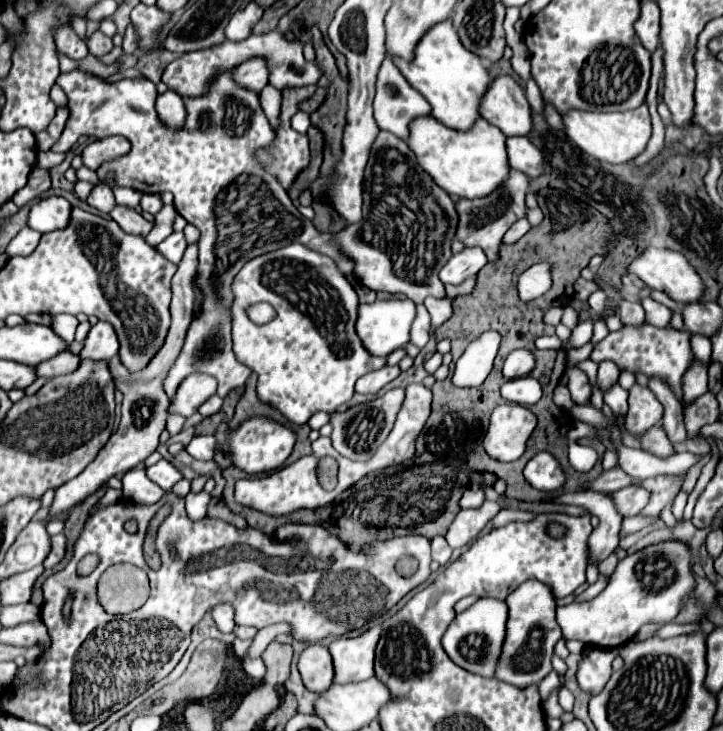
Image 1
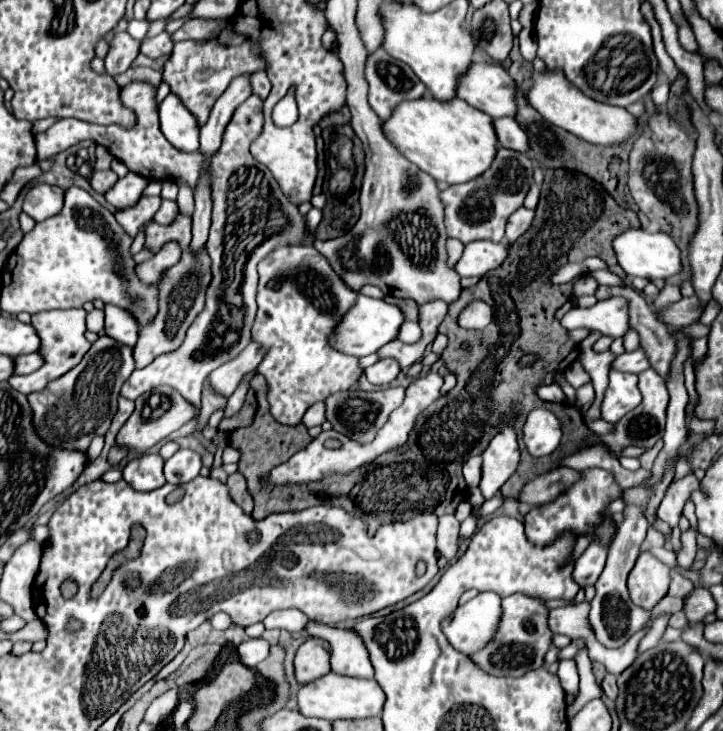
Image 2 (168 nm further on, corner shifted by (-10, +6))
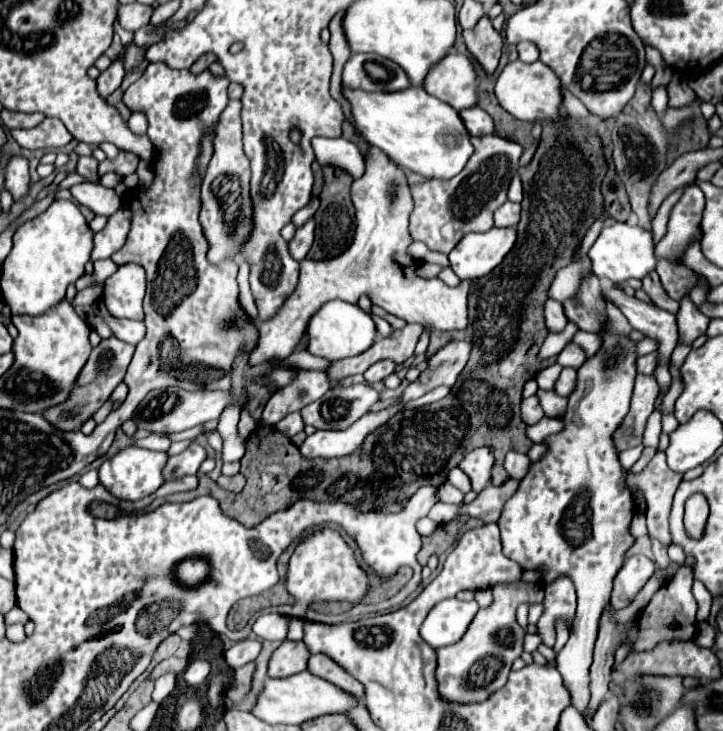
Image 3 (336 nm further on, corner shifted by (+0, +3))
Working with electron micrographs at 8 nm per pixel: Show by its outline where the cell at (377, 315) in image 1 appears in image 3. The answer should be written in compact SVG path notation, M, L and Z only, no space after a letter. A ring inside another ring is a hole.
M340 300L326 302L308 322L308 352L326 360L340 360L348 356L356 356L372 346L376 336L376 326L370 314L360 310L354 304L346 304Z

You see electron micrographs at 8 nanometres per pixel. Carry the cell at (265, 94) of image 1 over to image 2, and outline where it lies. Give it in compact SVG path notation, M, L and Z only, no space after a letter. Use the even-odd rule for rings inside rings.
M258 71L258 73L254 73L254 75L252 75L252 87L254 87L254 93L256 93L256 95L260 95L262 99L266 99L266 97L268 97L268 93L270 93L272 85L270 85L270 79L268 79L266 71Z

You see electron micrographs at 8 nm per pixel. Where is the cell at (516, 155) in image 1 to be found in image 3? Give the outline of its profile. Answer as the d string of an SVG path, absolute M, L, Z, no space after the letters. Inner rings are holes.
M478 106L460 110L460 116L462 116L462 122L464 122L466 130L470 132L470 136L482 136L482 134L492 134L492 132L494 132L490 114L484 112L484 110L478 108Z

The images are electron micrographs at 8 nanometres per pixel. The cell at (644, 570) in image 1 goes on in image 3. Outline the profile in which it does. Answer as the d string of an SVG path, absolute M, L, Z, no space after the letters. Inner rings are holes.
M630 556L626 564L622 564L618 576L614 578L614 590L610 596L612 608L626 608L632 598L642 590L648 578L654 574L656 564L646 556Z

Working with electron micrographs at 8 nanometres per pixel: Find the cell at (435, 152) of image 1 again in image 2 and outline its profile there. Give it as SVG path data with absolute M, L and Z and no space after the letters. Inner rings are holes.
M422 97L420 101L400 103L392 117L384 121L384 133L404 153L404 157L408 157L422 171L430 173L436 181L458 185L480 177L492 167L500 147L492 123L492 117L462 99L440 103L432 97Z

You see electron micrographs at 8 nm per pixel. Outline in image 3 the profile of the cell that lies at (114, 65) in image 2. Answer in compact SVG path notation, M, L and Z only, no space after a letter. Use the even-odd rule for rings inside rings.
M118 58L98 78L98 92L100 92L100 96L106 100L112 92L116 92L116 88L120 88L122 78L124 78L124 68L122 68L122 60Z

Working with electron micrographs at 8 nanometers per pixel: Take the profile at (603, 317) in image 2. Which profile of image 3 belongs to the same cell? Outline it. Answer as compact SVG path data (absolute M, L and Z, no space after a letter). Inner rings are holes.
M568 324L564 328L564 332L560 332L560 334L548 334L548 338L544 340L544 344L542 344L540 352L538 352L538 358L548 360L548 358L558 356L570 344L570 340L572 340L572 336L576 332L578 332L578 328L574 328L574 324Z

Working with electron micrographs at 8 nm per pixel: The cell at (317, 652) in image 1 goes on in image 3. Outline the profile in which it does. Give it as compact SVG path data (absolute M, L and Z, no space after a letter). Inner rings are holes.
M284 640L274 652L268 662L268 676L270 678L286 678L306 670L310 652L306 652L304 642Z

